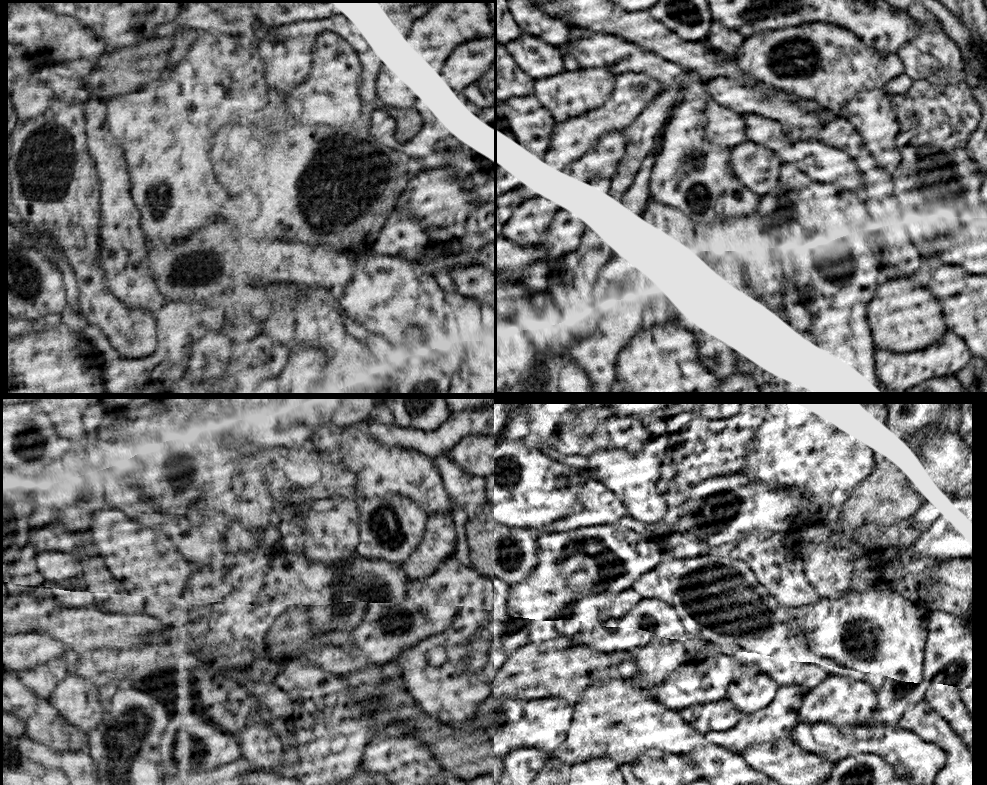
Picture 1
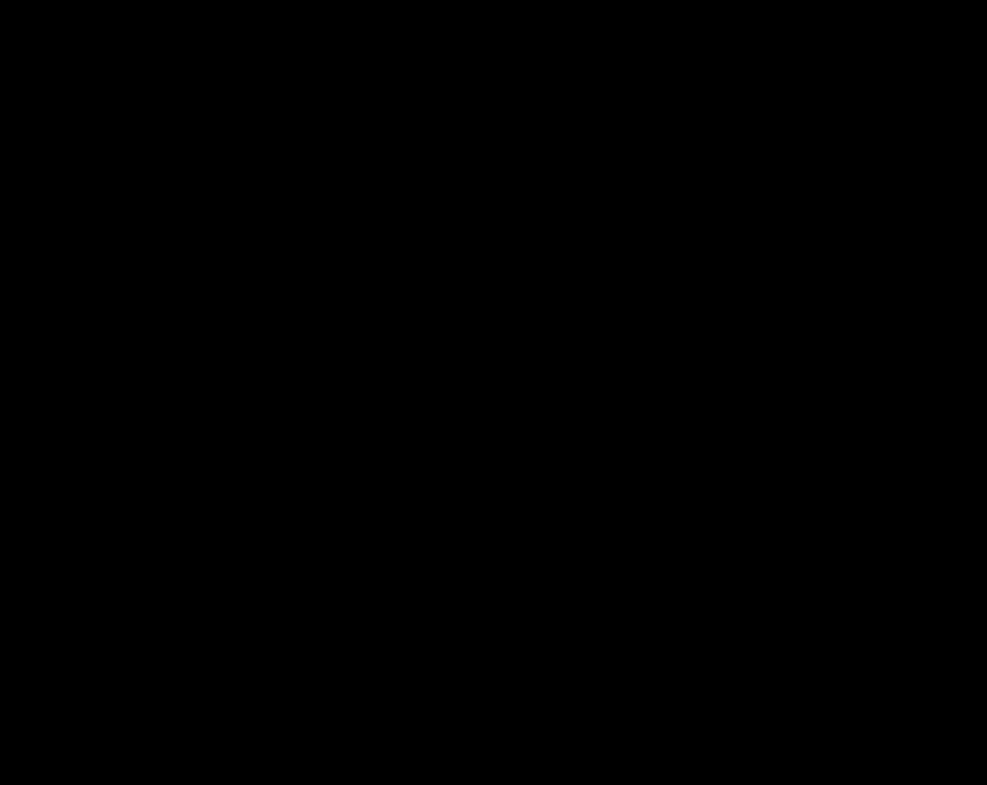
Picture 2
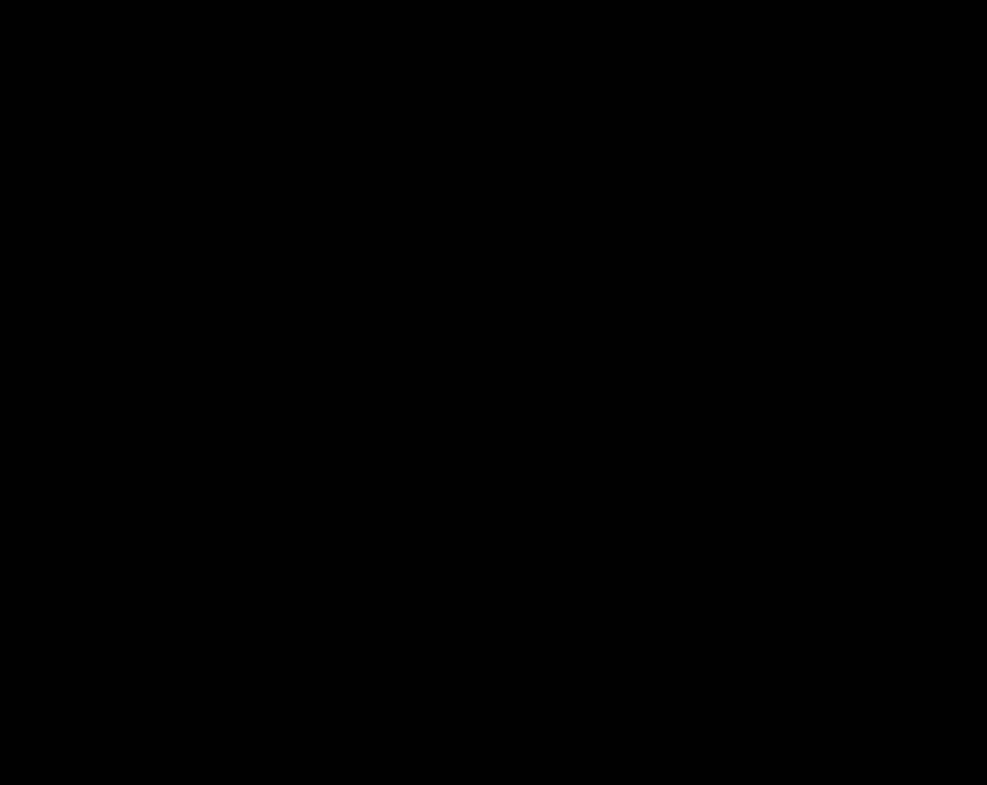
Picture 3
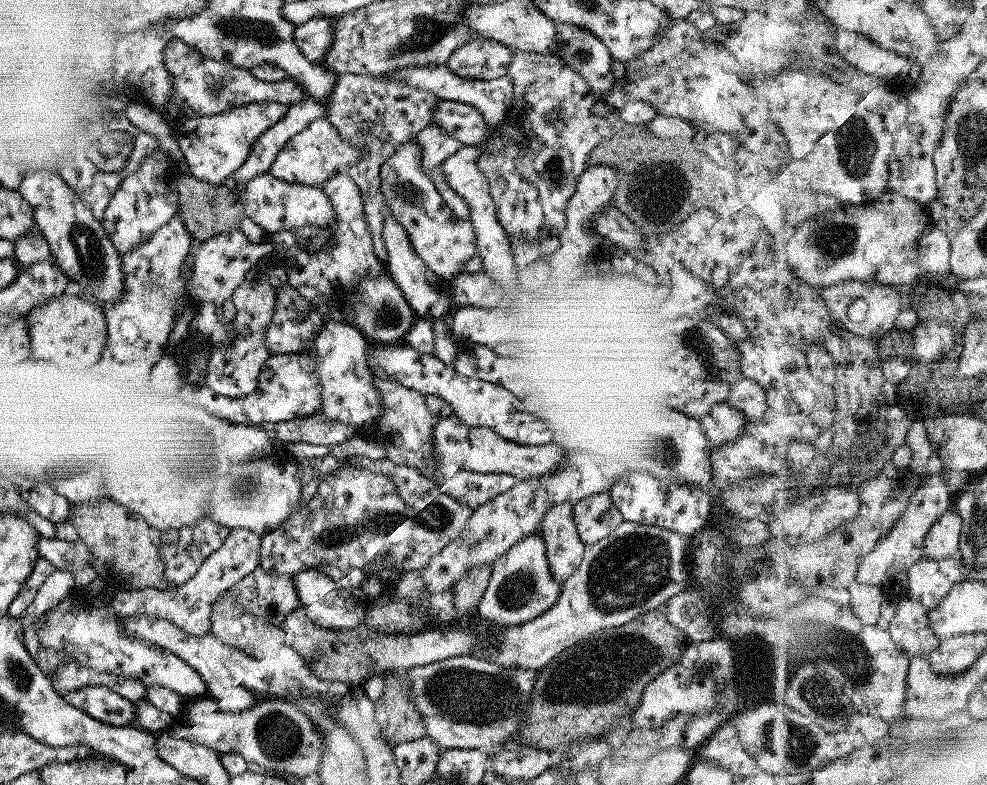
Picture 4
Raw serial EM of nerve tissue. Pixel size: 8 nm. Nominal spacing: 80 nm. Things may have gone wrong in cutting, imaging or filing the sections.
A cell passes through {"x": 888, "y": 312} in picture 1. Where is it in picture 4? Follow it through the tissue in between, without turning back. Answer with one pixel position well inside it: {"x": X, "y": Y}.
{"x": 66, "y": 332}

